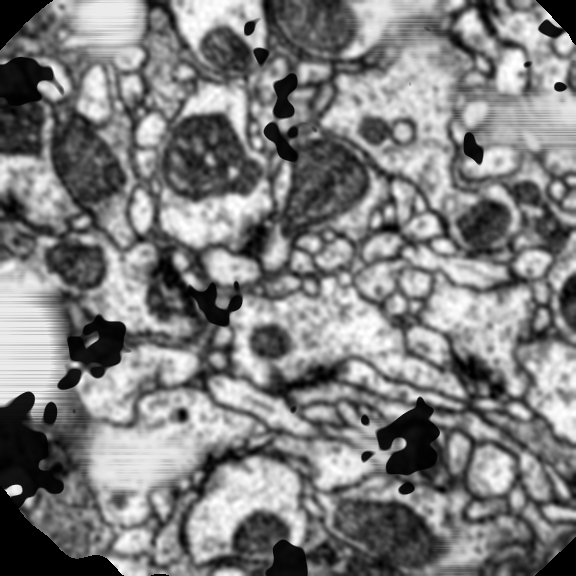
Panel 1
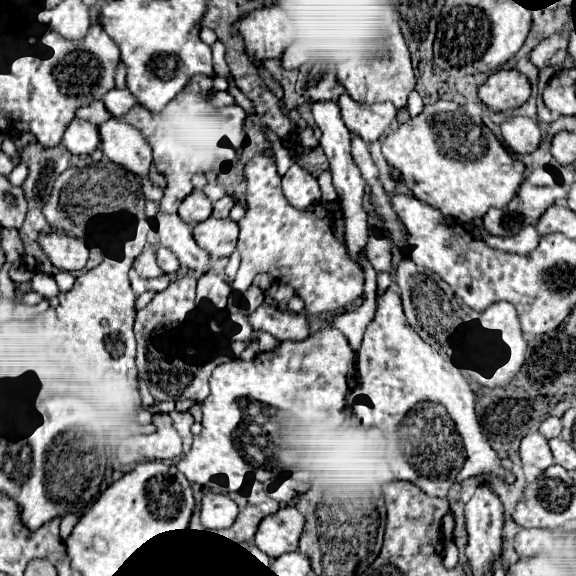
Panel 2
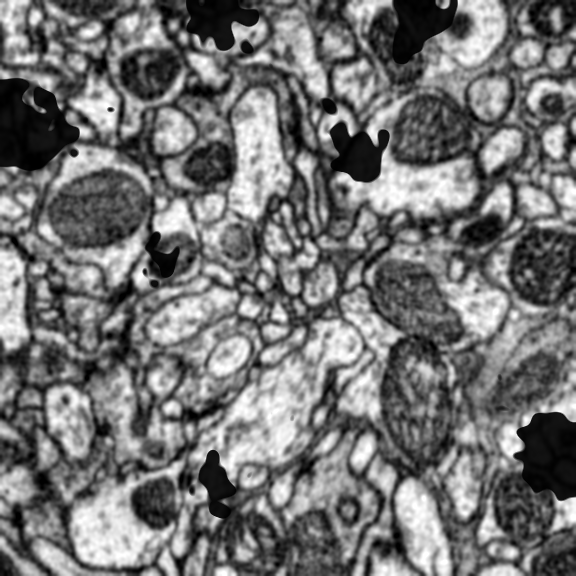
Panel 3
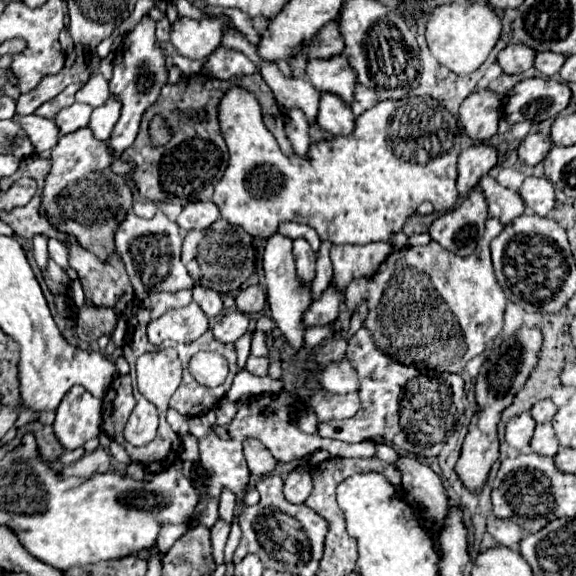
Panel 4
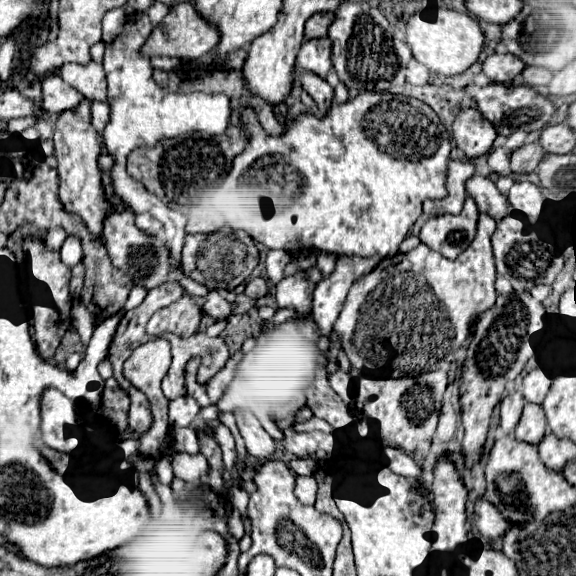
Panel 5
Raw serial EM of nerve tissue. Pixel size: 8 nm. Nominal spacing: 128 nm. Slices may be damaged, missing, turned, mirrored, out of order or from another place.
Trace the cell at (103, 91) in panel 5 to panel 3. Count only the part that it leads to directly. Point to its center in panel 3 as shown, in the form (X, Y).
(78, 61)

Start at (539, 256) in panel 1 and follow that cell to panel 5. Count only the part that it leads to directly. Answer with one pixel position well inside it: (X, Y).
(10, 105)

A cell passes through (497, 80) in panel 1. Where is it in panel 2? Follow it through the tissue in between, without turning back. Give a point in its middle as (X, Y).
(21, 451)

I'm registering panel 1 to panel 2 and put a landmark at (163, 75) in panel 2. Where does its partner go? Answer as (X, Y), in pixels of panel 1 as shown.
(537, 354)

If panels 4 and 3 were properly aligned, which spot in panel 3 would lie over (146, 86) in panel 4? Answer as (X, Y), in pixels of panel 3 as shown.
(148, 86)

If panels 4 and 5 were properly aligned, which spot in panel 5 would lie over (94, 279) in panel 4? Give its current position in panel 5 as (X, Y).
(88, 291)

